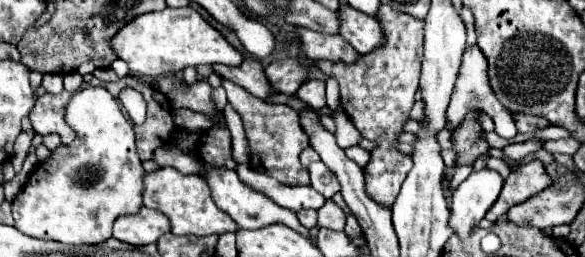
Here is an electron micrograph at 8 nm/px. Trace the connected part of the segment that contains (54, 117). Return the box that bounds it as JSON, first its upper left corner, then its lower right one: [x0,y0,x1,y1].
[29,91,75,145]

